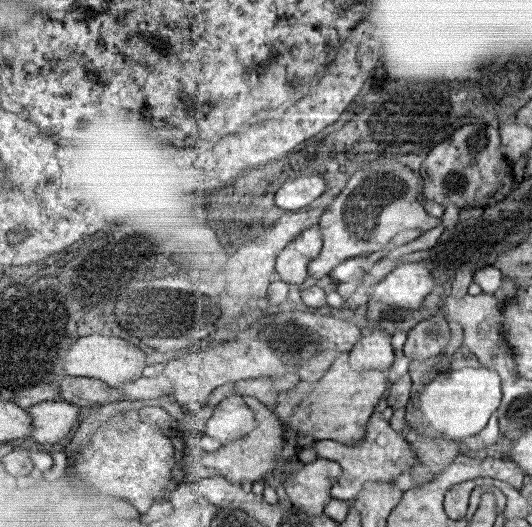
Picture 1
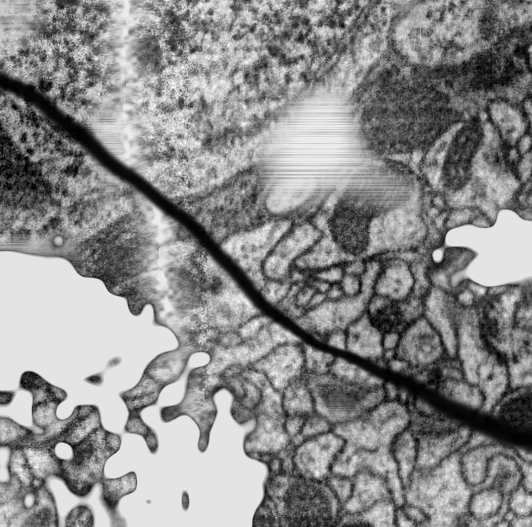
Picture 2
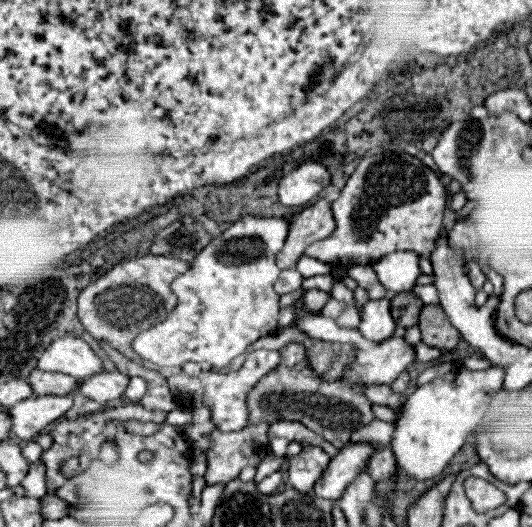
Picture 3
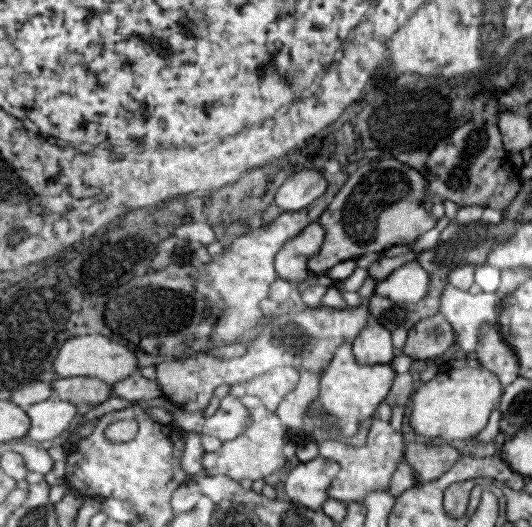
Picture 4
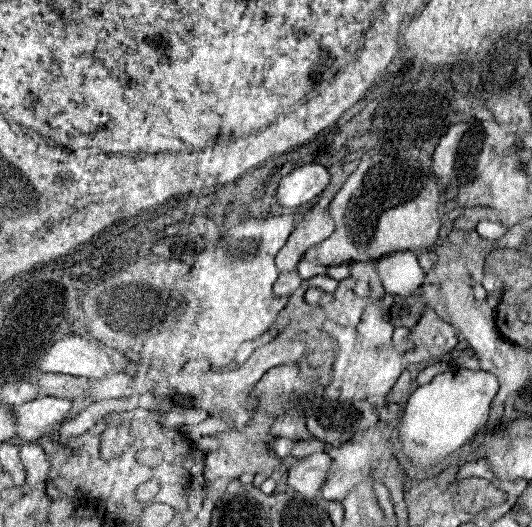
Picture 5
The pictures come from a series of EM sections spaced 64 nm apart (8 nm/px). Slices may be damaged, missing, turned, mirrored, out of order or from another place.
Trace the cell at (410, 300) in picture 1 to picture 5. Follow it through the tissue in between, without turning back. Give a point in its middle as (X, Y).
(401, 273)

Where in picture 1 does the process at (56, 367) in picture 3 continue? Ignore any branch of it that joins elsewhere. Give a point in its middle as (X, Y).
(107, 358)

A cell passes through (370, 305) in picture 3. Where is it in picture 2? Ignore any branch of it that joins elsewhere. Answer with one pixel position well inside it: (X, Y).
(365, 340)

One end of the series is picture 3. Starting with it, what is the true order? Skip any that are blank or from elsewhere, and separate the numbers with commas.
3, 5, 2, 4, 1

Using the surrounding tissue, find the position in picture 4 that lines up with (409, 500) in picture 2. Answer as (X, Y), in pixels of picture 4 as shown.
(400, 525)

